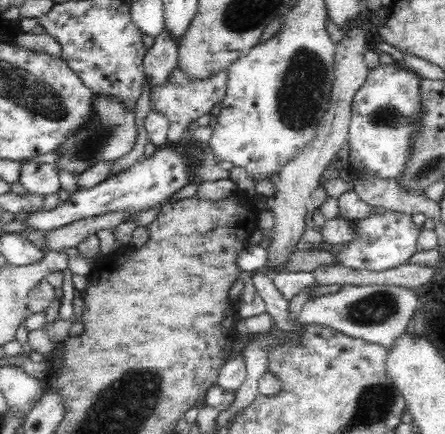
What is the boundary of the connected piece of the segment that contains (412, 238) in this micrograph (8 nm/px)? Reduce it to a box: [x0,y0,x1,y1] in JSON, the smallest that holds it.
[334,210,421,271]

